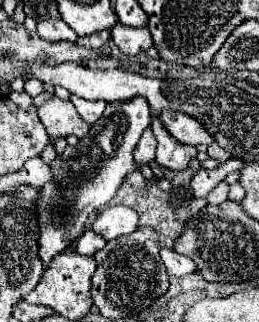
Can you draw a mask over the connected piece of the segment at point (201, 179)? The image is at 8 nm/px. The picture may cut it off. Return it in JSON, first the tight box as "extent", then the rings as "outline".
{"extent":[192,166,228,198],"outline":[[[218,166],[216,170],[198,170],[198,174],[194,176],[194,180],[192,180],[192,190],[194,190],[194,196],[198,196],[198,198],[206,198],[208,196],[208,192],[220,182],[220,180],[224,180],[228,174],[226,174],[226,170],[222,168],[222,166]]]}

